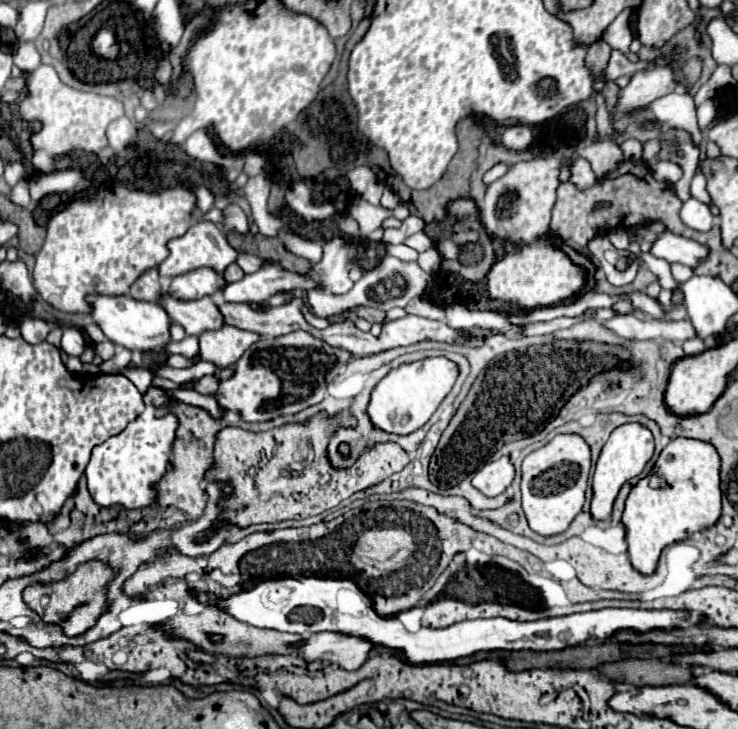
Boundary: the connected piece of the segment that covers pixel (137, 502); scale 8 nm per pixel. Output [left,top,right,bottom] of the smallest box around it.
[86,413,178,509]

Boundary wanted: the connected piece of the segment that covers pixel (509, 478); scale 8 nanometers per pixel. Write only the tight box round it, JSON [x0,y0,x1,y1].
[472,457,514,497]

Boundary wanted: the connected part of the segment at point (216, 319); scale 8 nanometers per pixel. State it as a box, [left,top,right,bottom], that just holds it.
[160,293,224,335]

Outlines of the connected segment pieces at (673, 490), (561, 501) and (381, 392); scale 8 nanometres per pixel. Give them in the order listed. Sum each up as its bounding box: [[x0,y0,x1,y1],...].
[[622,437,720,575],[522,433,590,535],[368,357,458,435]]

